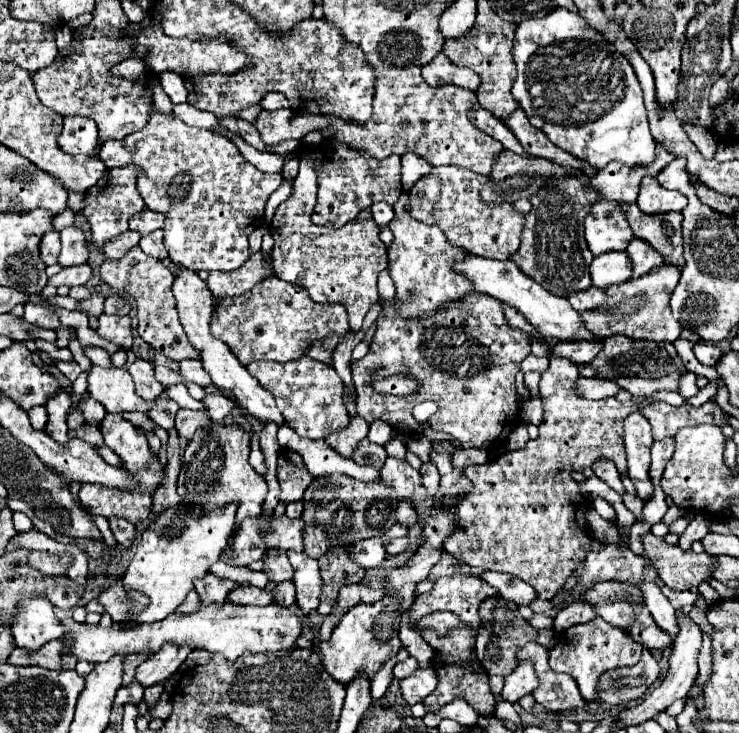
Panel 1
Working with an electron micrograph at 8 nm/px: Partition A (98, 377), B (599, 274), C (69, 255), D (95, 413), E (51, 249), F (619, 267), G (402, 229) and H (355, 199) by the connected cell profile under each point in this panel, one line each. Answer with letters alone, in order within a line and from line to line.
A
B F
C
D
E
G
H

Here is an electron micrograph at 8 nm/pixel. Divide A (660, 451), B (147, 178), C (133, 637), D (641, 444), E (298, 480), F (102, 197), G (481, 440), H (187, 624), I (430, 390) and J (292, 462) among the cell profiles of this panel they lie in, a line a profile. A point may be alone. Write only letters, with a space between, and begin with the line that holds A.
A
B
C H
D
E J
F
G I

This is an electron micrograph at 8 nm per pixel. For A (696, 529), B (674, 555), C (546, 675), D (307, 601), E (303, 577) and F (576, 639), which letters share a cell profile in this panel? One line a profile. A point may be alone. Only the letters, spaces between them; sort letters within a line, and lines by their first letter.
A
B
C
D E
F

